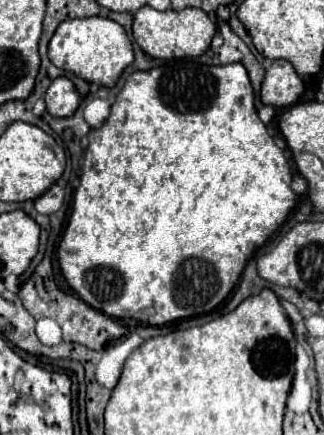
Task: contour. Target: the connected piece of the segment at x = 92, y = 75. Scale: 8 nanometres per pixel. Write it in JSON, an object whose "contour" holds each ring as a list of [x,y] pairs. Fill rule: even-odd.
{"contour":[[[102,16],[64,20],[56,28],[48,44],[48,58],[52,60],[54,66],[68,70],[92,84],[108,86],[108,88],[112,88],[118,82],[124,68],[134,62],[132,44],[126,36],[126,30],[118,22]]]}

